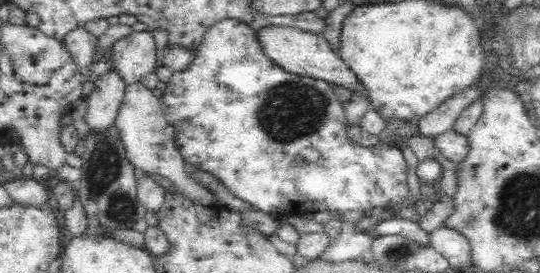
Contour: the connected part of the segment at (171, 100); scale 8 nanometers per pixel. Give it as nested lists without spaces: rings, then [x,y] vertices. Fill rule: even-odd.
[[[239,19],[217,21],[209,27],[201,44],[194,51],[196,57],[189,69],[182,73],[173,74],[167,81],[163,95],[160,97],[161,109],[167,118],[168,125],[176,127],[176,135],[178,135],[178,141],[180,141],[177,147],[184,162],[188,165],[194,165],[196,169],[208,171],[239,199],[249,203],[252,207],[256,207],[259,211],[279,218],[293,214],[300,215],[305,211],[327,209],[365,212],[369,209],[375,209],[375,207],[389,209],[403,204],[403,200],[407,199],[410,193],[407,187],[407,162],[405,162],[405,157],[403,157],[401,151],[389,146],[387,142],[380,142],[373,148],[354,145],[346,133],[348,131],[348,119],[343,104],[337,100],[332,87],[326,82],[315,80],[313,77],[299,76],[283,70],[265,50],[262,41],[258,39],[258,35],[251,25]]]

